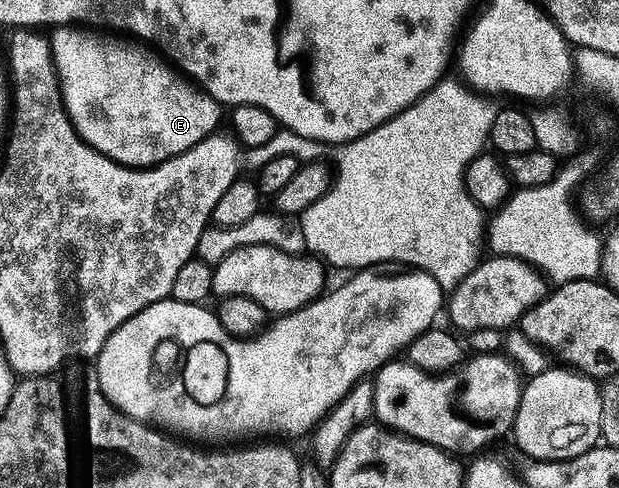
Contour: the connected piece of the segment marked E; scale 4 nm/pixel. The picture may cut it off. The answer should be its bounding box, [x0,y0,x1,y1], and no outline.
[50,26,222,168]

